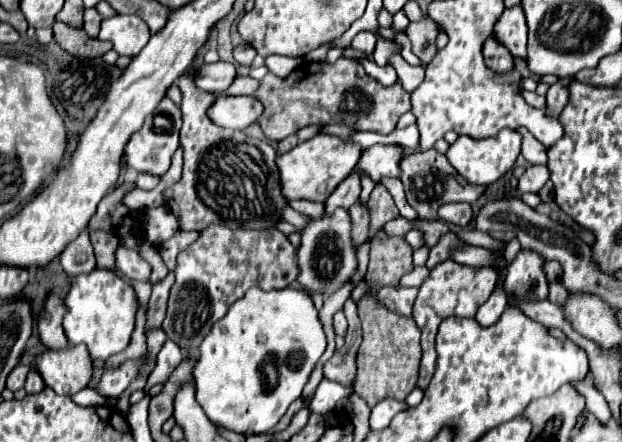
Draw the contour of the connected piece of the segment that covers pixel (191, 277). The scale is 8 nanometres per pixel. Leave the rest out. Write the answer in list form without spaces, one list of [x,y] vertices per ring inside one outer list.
[[[206,227],[200,237],[178,255],[176,283],[170,291],[164,333],[184,351],[200,347],[212,325],[222,319],[228,307],[250,287],[282,289],[296,279],[294,247],[278,229],[228,229]]]

